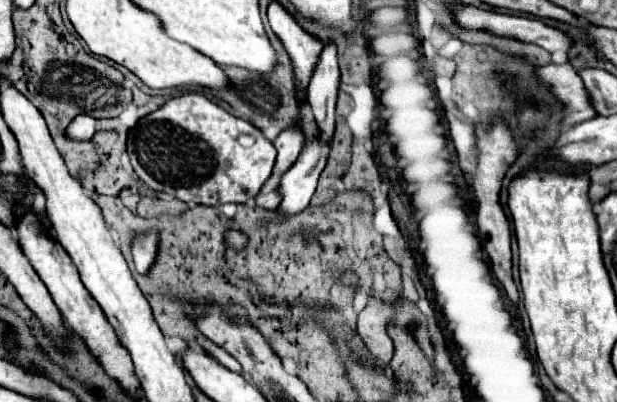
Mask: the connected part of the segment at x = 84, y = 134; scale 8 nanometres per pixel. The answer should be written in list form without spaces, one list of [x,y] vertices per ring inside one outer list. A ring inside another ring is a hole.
[[[77,115],[67,127],[67,135],[75,141],[89,141],[97,131],[97,121],[91,115]]]

